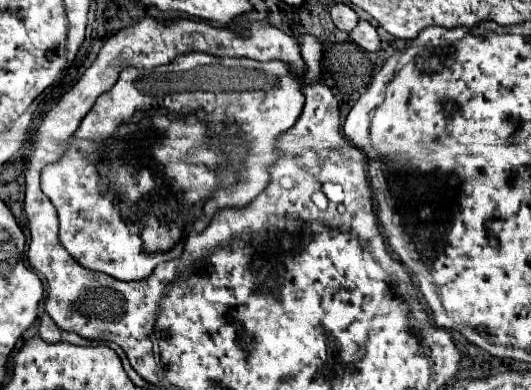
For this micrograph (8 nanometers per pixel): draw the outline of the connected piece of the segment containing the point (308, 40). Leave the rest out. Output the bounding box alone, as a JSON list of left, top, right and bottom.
[298,34,322,82]

